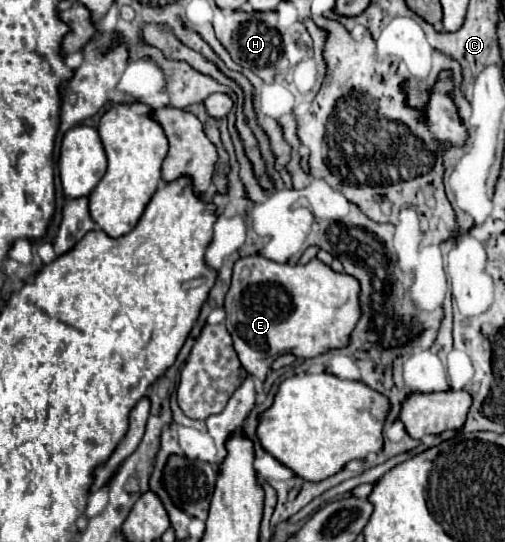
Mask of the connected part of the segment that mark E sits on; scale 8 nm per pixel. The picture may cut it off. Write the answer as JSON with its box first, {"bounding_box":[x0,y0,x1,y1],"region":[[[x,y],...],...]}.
{"bounding_box":[223,256,361,382],"region":[[[263,256],[239,258],[233,266],[233,278],[223,308],[227,314],[225,324],[233,338],[233,348],[241,360],[241,366],[251,376],[257,376],[259,382],[265,380],[267,372],[271,370],[271,362],[281,354],[291,352],[299,358],[313,358],[331,348],[343,348],[349,344],[349,332],[361,316],[357,280],[353,280],[353,276],[345,276],[343,272],[333,272],[317,258],[295,266],[277,264]]]}

